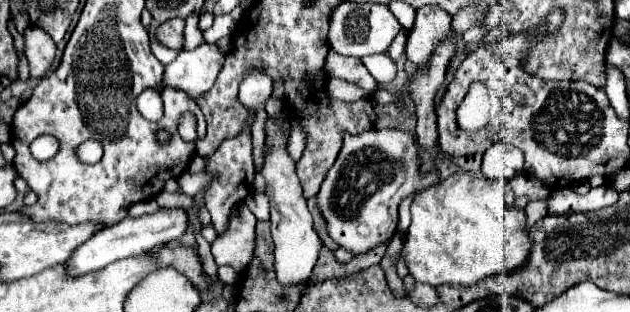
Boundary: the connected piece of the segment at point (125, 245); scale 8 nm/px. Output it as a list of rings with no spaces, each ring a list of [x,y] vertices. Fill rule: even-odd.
[[[181,208],[161,210],[161,212],[155,212],[155,214],[143,214],[139,218],[131,218],[129,216],[129,218],[121,220],[121,222],[117,222],[115,226],[101,228],[97,234],[93,234],[93,238],[89,238],[81,246],[77,246],[77,250],[73,250],[73,254],[65,262],[67,274],[69,276],[83,276],[83,274],[101,270],[101,268],[109,266],[115,260],[147,254],[155,246],[179,240],[185,234],[187,226],[189,226],[189,218],[187,218],[187,214]]]

